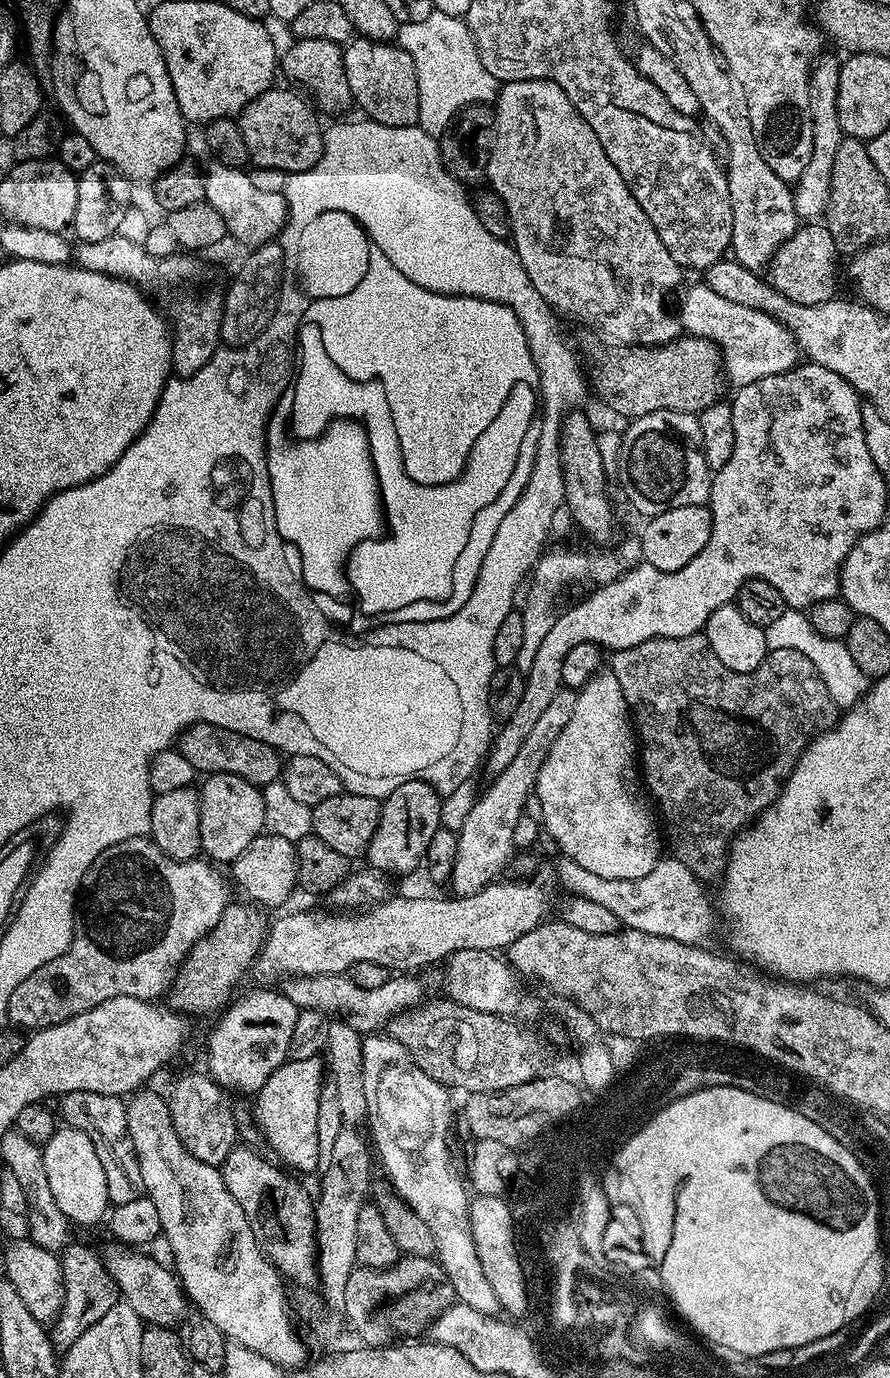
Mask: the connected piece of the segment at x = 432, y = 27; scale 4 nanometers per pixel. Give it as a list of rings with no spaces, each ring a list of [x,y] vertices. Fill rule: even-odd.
[[[433,10],[429,17],[424,18],[420,22],[410,22],[400,24],[397,27],[398,43],[402,50],[406,50],[406,54],[410,54],[410,58],[414,58],[414,70],[418,74],[418,118],[416,119],[416,124],[422,131],[426,134],[439,138],[440,135],[446,130],[446,126],[457,116],[463,108],[470,106],[471,104],[486,104],[491,105],[496,99],[497,92],[500,91],[502,84],[501,81],[494,78],[494,74],[490,74],[490,70],[486,70],[486,66],[482,66],[482,58],[478,54],[476,49],[476,43],[474,38],[470,34],[467,23],[457,16],[452,16],[448,14],[442,14]]]

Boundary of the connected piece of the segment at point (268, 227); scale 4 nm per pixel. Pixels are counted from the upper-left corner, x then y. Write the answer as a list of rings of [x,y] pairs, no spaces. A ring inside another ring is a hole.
[[[215,162],[209,163],[209,165],[208,173],[206,170],[202,176],[202,183],[205,186],[204,199],[207,204],[214,206],[214,210],[218,210],[218,214],[222,214],[222,219],[228,227],[228,236],[236,239],[240,244],[248,244],[249,249],[273,243],[283,232],[284,223],[288,220],[288,204],[284,200],[283,192],[269,194],[266,190],[258,190],[250,182],[248,172],[244,168],[231,168]]]

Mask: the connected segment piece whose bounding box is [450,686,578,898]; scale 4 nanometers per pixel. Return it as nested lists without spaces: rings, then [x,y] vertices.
[[[561,686],[558,694],[554,694],[554,699],[550,701],[550,707],[540,715],[538,723],[530,729],[530,734],[526,734],[526,742],[522,742],[510,766],[506,766],[502,774],[491,777],[492,785],[476,799],[470,814],[466,814],[466,822],[462,822],[456,837],[456,856],[452,860],[450,885],[453,897],[473,896],[487,884],[493,883],[503,868],[505,871],[509,867],[514,855],[514,825],[520,816],[525,815],[527,808],[524,807],[528,800],[530,804],[530,797],[535,793],[538,770],[542,768],[554,738],[562,734],[566,722],[570,722],[574,714],[577,695],[577,689]]]

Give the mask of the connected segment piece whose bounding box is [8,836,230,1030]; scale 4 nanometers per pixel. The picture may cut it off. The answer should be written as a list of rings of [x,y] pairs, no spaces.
[[[143,836],[130,838],[126,842],[118,842],[106,850],[102,850],[102,854],[98,854],[98,858],[94,858],[90,870],[86,870],[84,881],[80,883],[79,895],[82,899],[78,904],[79,915],[76,917],[76,925],[72,931],[72,945],[58,958],[54,958],[54,962],[50,962],[46,966],[34,970],[34,974],[30,974],[30,978],[26,978],[26,982],[22,982],[22,986],[18,986],[18,990],[14,990],[14,994],[10,994],[8,1024],[20,1030],[25,1030],[24,1028],[28,1028],[27,1030],[39,1030],[66,1022],[70,1018],[74,1018],[78,1014],[82,1014],[86,1010],[90,1010],[110,998],[129,996],[130,998],[138,998],[139,1000],[155,1001],[157,998],[163,997],[168,989],[172,987],[172,981],[176,979],[178,969],[183,965],[184,958],[187,956],[189,950],[191,950],[203,936],[208,935],[208,932],[218,922],[218,918],[222,918],[224,907],[230,902],[228,888],[224,885],[223,878],[220,877],[215,870],[217,871],[217,869],[204,858],[197,858],[195,860],[171,860],[154,841]]]

